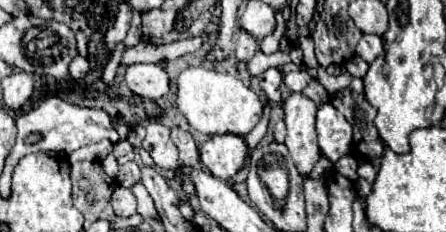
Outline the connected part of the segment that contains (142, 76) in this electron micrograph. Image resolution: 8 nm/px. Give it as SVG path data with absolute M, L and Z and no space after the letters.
M130 64L124 80L134 94L150 100L168 92L168 76L160 64Z

